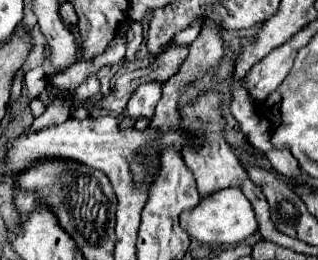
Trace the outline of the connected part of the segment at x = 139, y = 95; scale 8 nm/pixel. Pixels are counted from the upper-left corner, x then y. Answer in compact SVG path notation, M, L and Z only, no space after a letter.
M145 83L129 99L129 103L123 111L123 117L133 119L133 121L137 121L141 117L151 119L159 99L161 99L161 83Z

